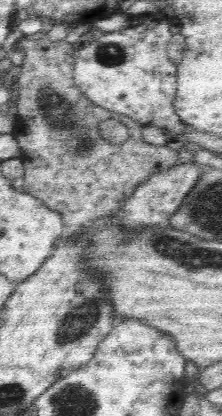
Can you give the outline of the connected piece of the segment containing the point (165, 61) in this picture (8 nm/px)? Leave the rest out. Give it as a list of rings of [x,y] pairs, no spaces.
[[[135,16],[124,29],[105,32],[76,50],[72,75],[78,91],[94,105],[126,115],[143,126],[160,127],[169,139],[182,141],[176,160],[176,164],[180,164],[195,160],[194,153],[202,147],[188,141],[186,126],[173,108],[178,67],[168,55],[168,42],[172,36],[172,25],[164,21],[164,17]]]

